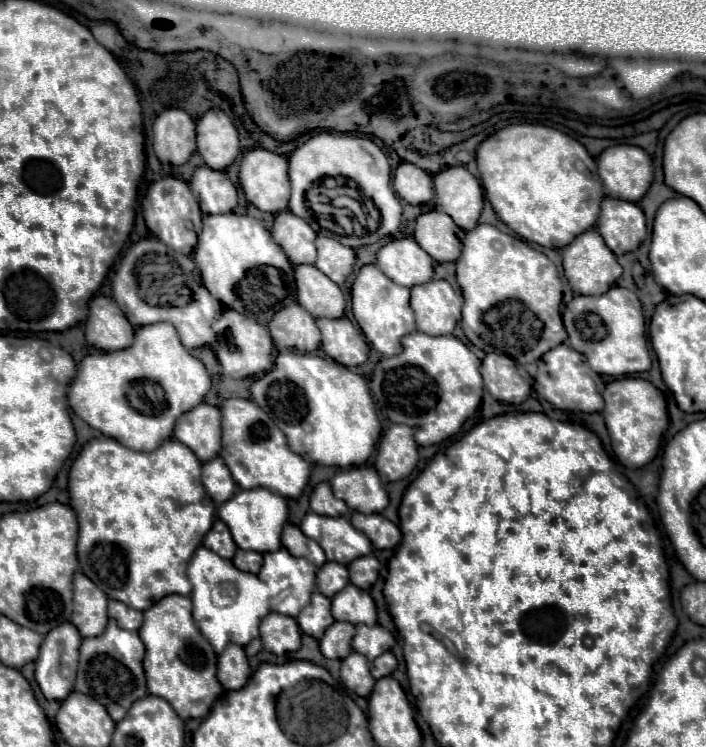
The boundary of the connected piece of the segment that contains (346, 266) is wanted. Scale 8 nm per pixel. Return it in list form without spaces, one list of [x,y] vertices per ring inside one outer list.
[[[326,236],[316,238],[316,248],[318,248],[316,268],[320,268],[332,282],[342,286],[356,262],[354,250]]]

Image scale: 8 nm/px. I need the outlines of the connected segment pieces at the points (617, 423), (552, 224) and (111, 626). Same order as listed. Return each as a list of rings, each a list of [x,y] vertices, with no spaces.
[[[620,378],[620,380],[612,380],[602,392],[602,396],[606,402],[602,414],[618,460],[626,468],[646,466],[656,456],[662,442],[662,434],[668,426],[668,412],[666,412],[666,402],[662,392],[648,380]]]
[[[512,124],[486,138],[476,150],[476,162],[484,194],[492,204],[498,218],[520,238],[540,244],[544,248],[564,248],[580,232],[594,228],[600,202],[604,198],[604,186],[596,172],[596,162],[588,150],[572,136],[542,124]]]
[[[110,620],[104,634],[82,640],[80,672],[76,678],[76,690],[96,698],[98,702],[102,698],[108,698],[110,702],[118,702],[124,708],[130,708],[132,702],[148,694],[144,670],[142,670],[142,656],[144,656],[144,644],[138,632],[124,630],[114,620]]]

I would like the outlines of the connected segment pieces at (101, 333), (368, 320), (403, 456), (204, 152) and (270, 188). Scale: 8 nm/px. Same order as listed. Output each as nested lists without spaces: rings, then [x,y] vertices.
[[[106,296],[90,300],[90,314],[86,320],[86,342],[100,350],[124,350],[134,340],[134,328],[120,312],[118,304]]]
[[[364,264],[352,284],[352,312],[366,340],[384,356],[400,354],[400,338],[414,332],[414,312],[410,308],[410,290],[392,282],[376,264]]]
[[[392,424],[384,432],[384,436],[378,444],[378,450],[376,450],[376,470],[382,478],[382,482],[388,484],[388,482],[396,482],[400,478],[406,478],[414,470],[416,462],[418,462],[418,444],[414,442],[412,428],[408,428],[406,424]]]
[[[212,108],[202,118],[198,118],[196,132],[198,152],[210,168],[226,170],[226,166],[236,160],[240,152],[238,130],[222,110]]]
[[[254,148],[244,154],[240,164],[240,186],[248,198],[258,210],[262,212],[284,212],[288,208],[288,196],[290,196],[290,180],[288,180],[288,160],[276,152]]]

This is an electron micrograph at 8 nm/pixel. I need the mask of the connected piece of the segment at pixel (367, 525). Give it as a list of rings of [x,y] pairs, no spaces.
[[[354,512],[350,516],[352,526],[360,532],[364,532],[374,548],[384,550],[384,548],[396,548],[400,544],[400,528],[396,524],[392,524],[388,518],[384,518],[382,514],[372,514],[372,516],[364,516],[360,512]]]

